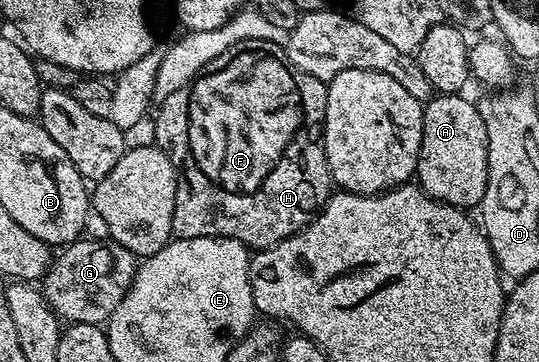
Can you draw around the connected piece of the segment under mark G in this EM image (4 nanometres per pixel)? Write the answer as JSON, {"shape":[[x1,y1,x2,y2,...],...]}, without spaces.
{"shape":[[90,238,74,240,64,249,61,257,54,259,49,265,49,271,43,277,43,291,45,301,53,307,62,321,69,324,96,324,104,325,110,314,123,302,127,290,137,273,138,257,131,254,123,246,112,242,98,242]]}

